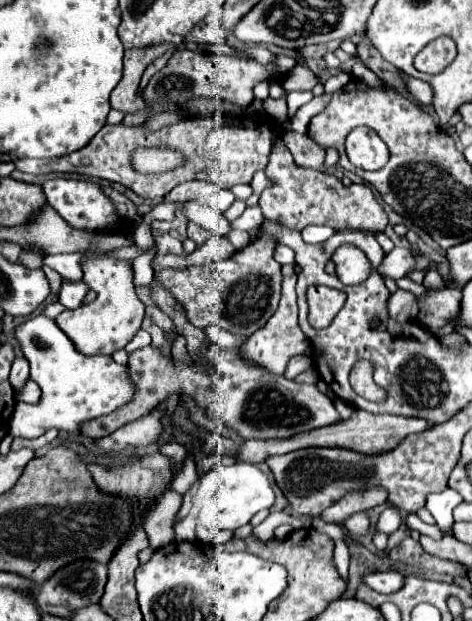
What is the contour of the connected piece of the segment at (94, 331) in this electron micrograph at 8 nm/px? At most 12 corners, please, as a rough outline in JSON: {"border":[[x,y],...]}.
{"border":[[87,248],[97,300],[55,322],[83,354],[113,354],[141,328],[129,260]]}

